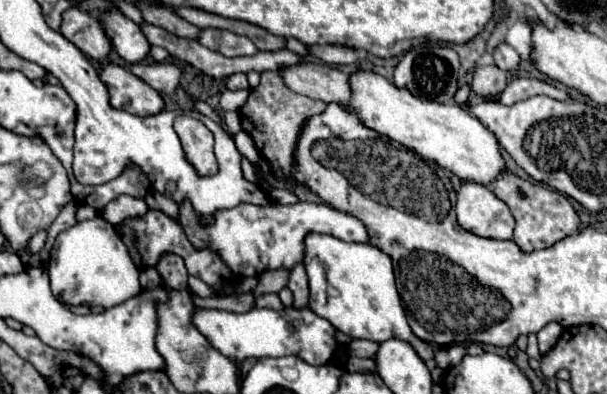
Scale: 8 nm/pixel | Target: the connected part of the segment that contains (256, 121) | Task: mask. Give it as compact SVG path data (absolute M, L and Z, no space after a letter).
M266 71L266 73L262 73L260 85L250 89L246 103L240 107L238 113L240 113L242 129L254 139L254 145L260 151L260 155L268 161L272 175L278 181L296 185L298 181L294 179L294 149L296 149L298 135L302 133L304 123L310 117L320 115L324 109L326 109L326 103L314 101L306 95L298 95L298 93L290 91L284 85L284 79L276 71Z

